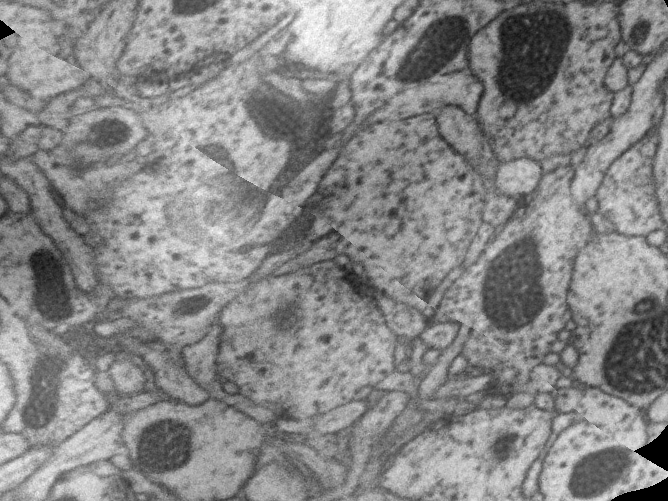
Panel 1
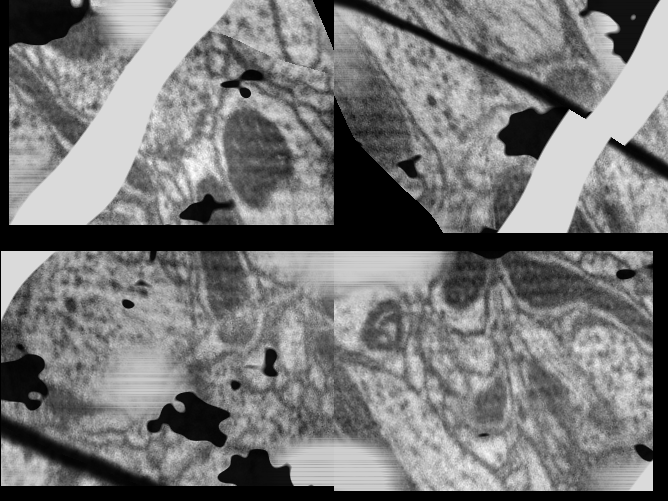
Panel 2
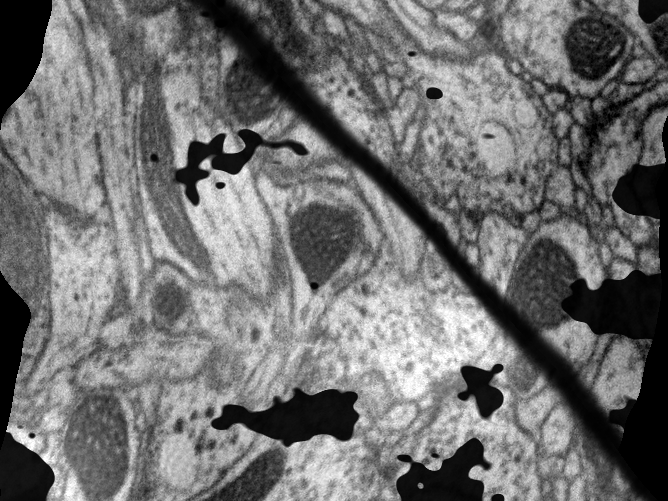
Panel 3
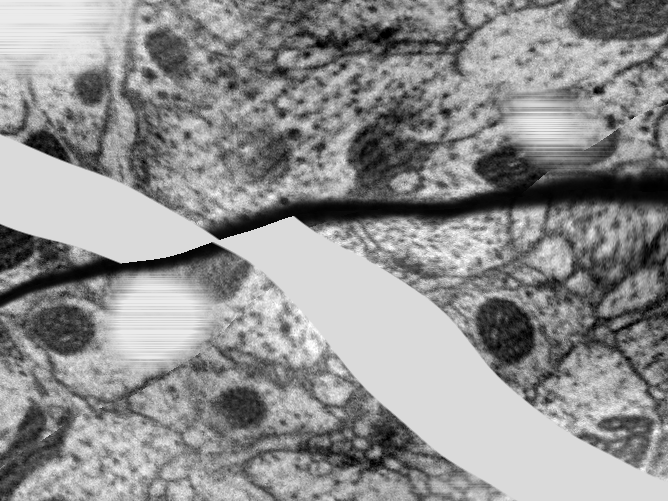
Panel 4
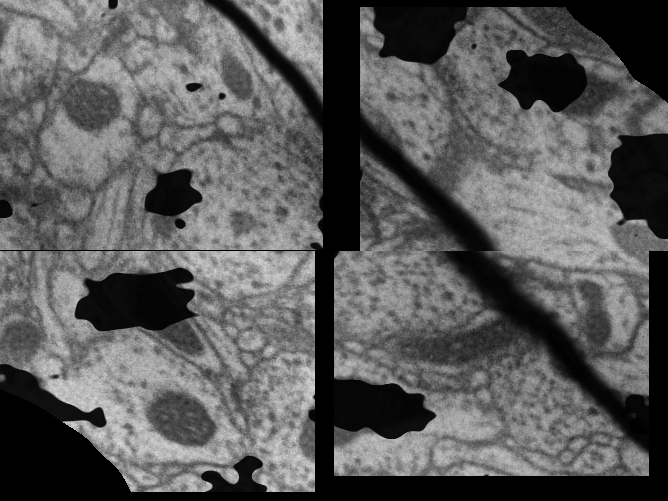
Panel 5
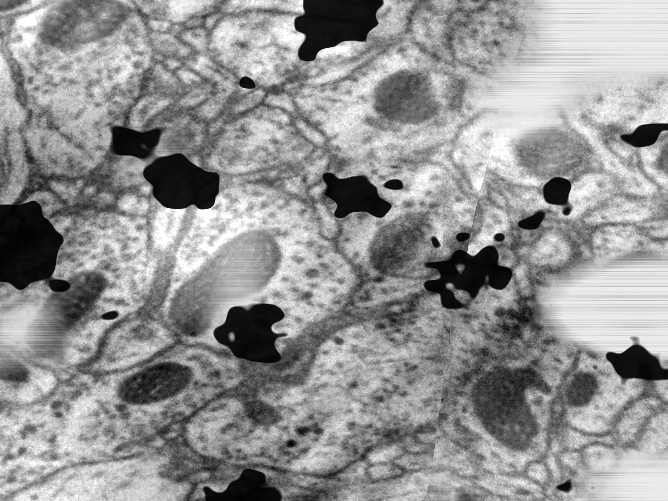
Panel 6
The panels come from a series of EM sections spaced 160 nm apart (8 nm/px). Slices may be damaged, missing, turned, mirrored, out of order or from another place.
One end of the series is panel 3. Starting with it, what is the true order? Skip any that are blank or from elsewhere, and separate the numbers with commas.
3, 2, 5, 1, 4, 6

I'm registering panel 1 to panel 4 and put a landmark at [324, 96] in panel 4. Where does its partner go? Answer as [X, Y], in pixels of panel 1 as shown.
[221, 106]

